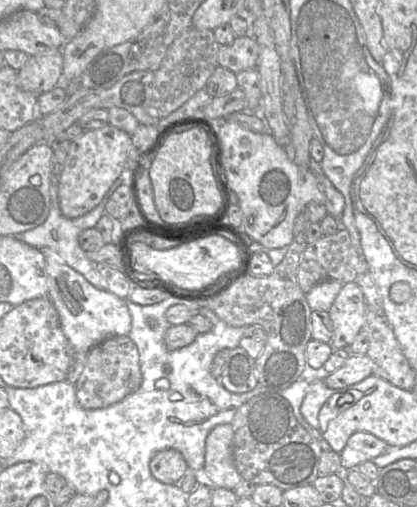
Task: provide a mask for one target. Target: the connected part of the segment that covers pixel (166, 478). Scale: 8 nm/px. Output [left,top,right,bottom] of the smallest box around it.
[149,449,188,485]

